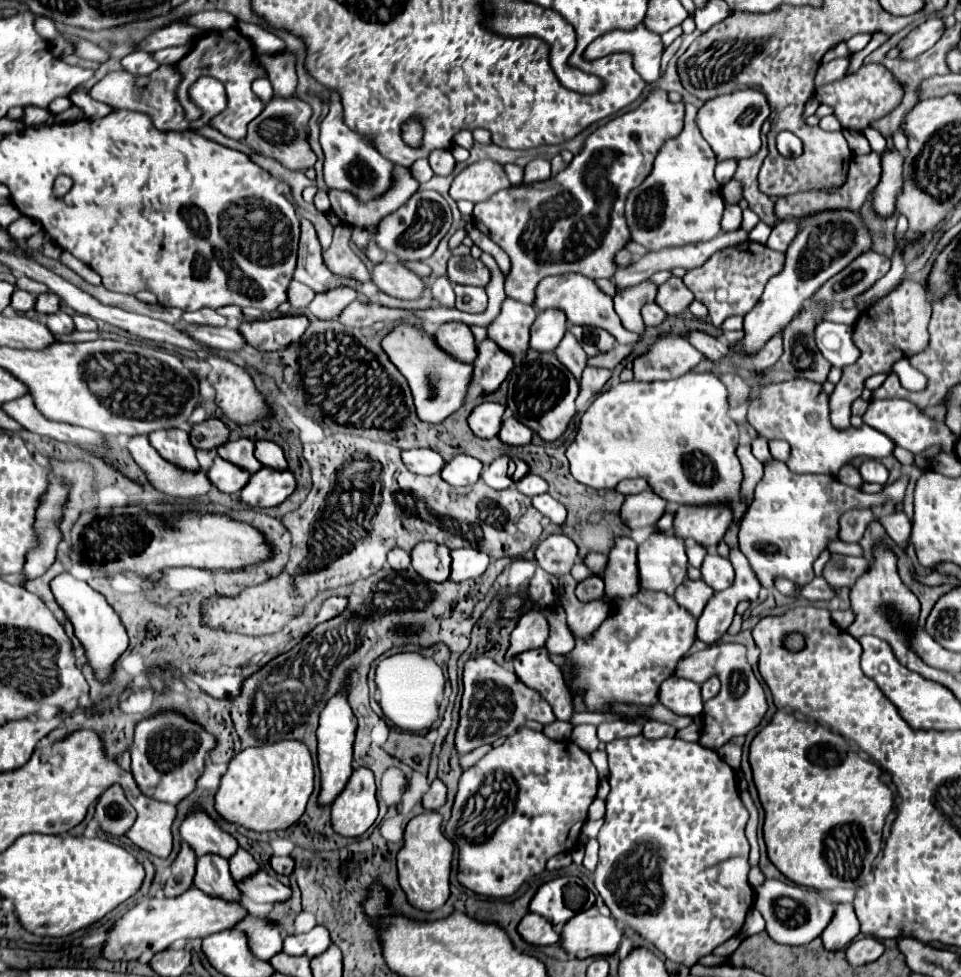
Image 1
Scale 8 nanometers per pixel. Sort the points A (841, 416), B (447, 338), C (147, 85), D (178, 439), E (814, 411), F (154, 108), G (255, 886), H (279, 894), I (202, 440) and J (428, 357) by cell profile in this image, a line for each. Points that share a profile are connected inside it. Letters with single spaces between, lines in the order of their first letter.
A
B
C F
D
E
G H
I
J

